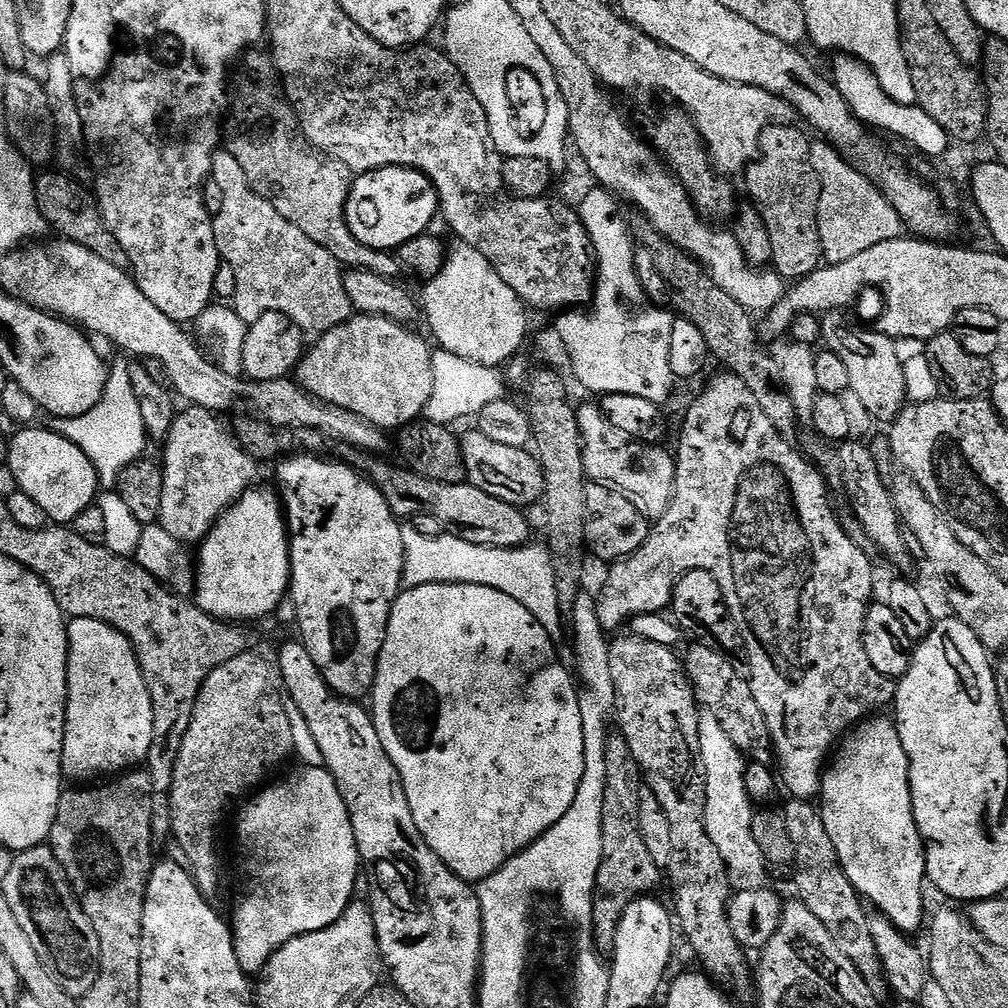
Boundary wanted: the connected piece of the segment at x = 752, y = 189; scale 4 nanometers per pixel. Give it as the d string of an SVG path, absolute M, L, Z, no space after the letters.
M772 124L765 130L760 139L760 155L758 159L749 164L746 169L746 177L748 176L748 192L752 195L751 203L760 211L762 218L766 222L766 230L770 230L770 246L772 247L772 264L775 271L779 272L787 281L795 282L809 276L813 270L821 267L824 260L824 251L822 250L822 242L818 234L818 202L820 201L820 179L812 165L812 146L813 141L807 140L802 133L799 132L799 127L791 124Z

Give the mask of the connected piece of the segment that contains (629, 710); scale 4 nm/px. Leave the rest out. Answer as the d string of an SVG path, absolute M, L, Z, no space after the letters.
M626 634L621 640L613 639L610 644L610 678L614 678L614 690L616 691L616 707L618 709L618 720L620 716L619 735L626 738L626 742L630 746L630 750L634 754L634 758L638 762L642 773L643 783L646 785L647 791L654 794L654 798L658 798L658 802L662 806L662 810L666 810L666 819L670 821L670 862L666 869L666 876L672 879L672 888L676 891L676 908L674 904L674 916L678 921L678 928L684 931L684 936L688 939L688 944L692 947L694 955L700 959L699 967L713 981L719 982L721 985L727 986L733 993L744 992L753 987L754 972L748 968L749 953L738 942L738 938L734 938L734 930L730 928L730 918L728 917L728 902L734 895L732 883L728 881L728 871L726 870L726 862L722 862L722 854L718 854L718 846L714 846L714 842L710 842L710 834L706 834L706 822L704 821L704 799L706 798L706 786L704 785L704 767L700 761L700 743L698 742L698 726L700 725L701 709L696 703L696 690L691 682L688 681L688 675L684 672L684 666L679 655L671 647L666 645L658 645L656 642L647 641L646 638L638 637L633 634Z

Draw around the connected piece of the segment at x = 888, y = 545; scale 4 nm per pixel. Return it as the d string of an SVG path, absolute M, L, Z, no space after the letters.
M856 438L841 443L840 476L844 479L844 488L848 491L848 500L852 503L851 515L856 517L860 528L870 538L870 542L892 564L900 568L908 568L914 564L914 558L907 552L903 532L905 527L900 523L900 516L892 501L892 494L885 477L880 475L880 467L874 458L871 447L866 443L859 444Z

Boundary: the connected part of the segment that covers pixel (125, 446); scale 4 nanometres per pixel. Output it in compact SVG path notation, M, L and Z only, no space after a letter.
M113 371L109 375L104 396L98 406L94 406L94 410L76 416L73 420L60 420L58 428L67 440L74 442L74 446L82 450L82 454L86 454L86 458L90 458L105 489L115 489L126 466L141 459L145 455L144 447L150 444L150 437L142 422L142 410L134 394L134 386L123 371Z

